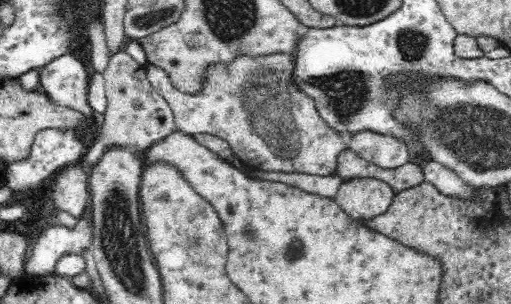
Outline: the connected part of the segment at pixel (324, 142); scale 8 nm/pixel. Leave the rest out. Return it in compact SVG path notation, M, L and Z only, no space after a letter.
M298 51L296 52L269 52L264 55L254 55L254 53L236 53L232 60L229 61L216 61L212 64L207 64L199 76L199 83L197 88L193 91L182 91L172 83L172 77L168 75L168 71L163 68L148 65L144 66L145 75L149 86L151 86L156 93L158 93L167 102L170 111L173 113L174 123L176 130L180 130L188 135L212 135L223 140L226 140L240 155L240 159L246 164L252 165L256 170L264 173L286 173L286 174L308 174L315 176L334 177L339 174L339 159L340 155L344 155L349 149L353 148L349 145L350 135L344 131L340 131L335 126L328 124L324 121L320 113L319 106L312 95L308 95L300 83L296 83L298 78Z

